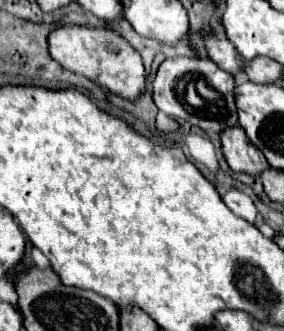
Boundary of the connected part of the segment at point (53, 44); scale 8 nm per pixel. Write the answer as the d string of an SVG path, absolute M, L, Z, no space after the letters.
M63 25L49 33L49 55L59 61L65 69L89 77L97 85L117 93L129 101L137 99L145 85L145 69L141 55L115 31L109 27L83 27L83 25Z

